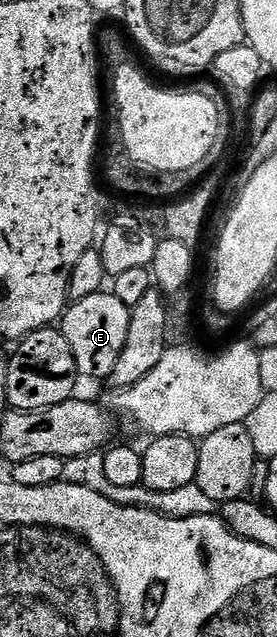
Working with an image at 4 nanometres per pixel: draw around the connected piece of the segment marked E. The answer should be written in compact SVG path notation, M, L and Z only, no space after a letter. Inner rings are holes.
M109 290L91 294L91 298L72 301L66 307L59 321L59 331L67 338L71 354L75 354L75 366L82 377L94 376L104 381L115 370L119 354L123 354L123 346L127 346L130 311Z

